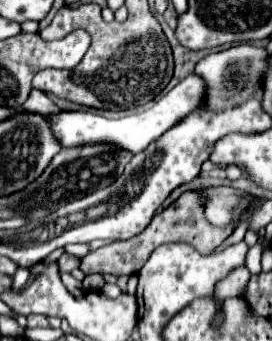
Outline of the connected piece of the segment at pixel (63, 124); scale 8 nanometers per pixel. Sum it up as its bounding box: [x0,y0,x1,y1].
[52,74,204,154]

